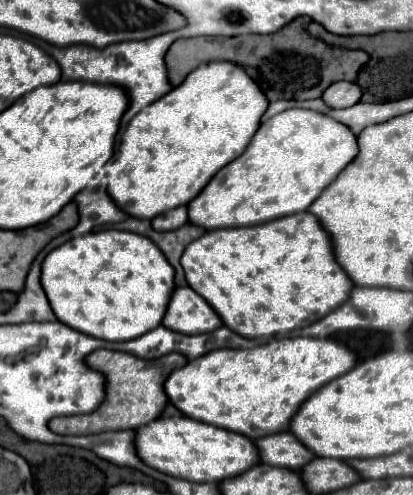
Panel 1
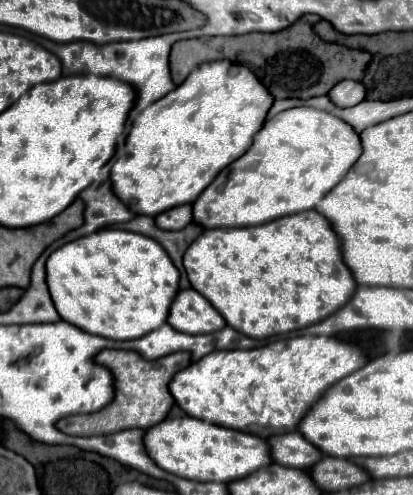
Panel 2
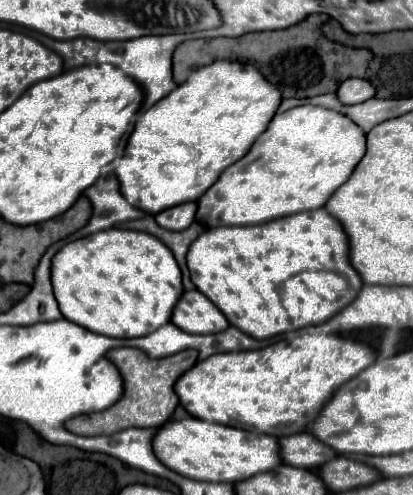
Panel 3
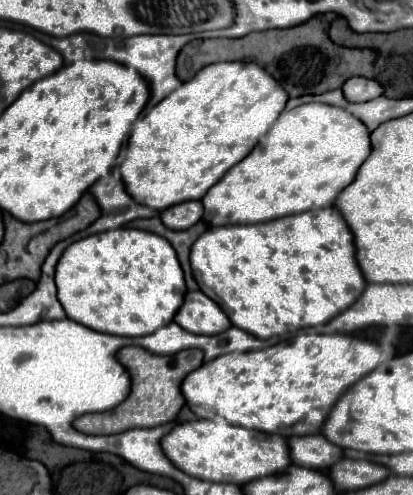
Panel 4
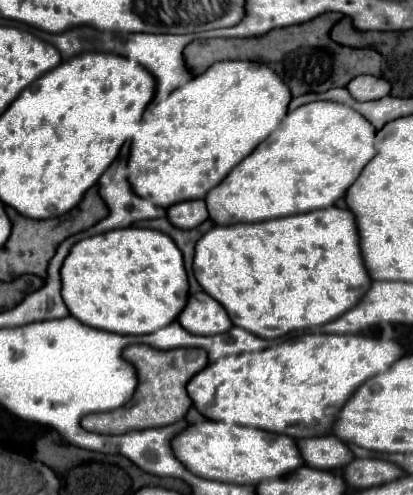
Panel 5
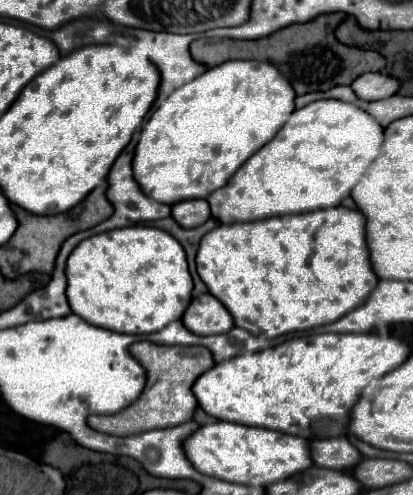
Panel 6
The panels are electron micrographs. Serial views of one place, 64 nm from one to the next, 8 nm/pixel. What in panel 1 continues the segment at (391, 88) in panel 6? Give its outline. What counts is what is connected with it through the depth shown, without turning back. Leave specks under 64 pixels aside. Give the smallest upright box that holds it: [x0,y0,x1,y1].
[322,82,362,108]

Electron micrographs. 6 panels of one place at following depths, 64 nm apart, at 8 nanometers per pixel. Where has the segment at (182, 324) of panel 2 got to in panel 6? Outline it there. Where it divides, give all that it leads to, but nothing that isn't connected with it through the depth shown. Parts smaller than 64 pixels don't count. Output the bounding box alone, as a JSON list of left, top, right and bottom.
[182,294,234,336]

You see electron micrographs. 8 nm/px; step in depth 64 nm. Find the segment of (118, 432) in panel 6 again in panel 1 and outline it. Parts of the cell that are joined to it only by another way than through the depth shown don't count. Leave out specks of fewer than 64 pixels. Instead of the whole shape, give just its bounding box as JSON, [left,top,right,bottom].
[50,350,188,434]

